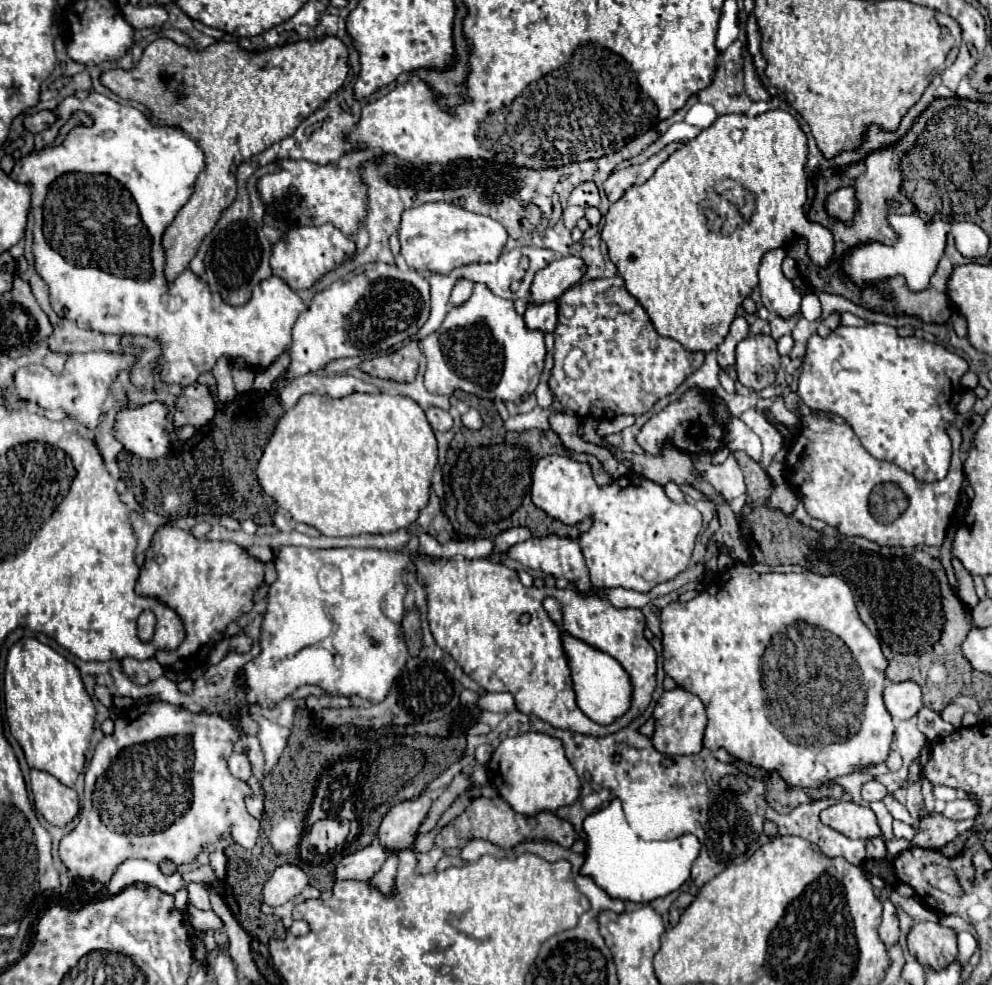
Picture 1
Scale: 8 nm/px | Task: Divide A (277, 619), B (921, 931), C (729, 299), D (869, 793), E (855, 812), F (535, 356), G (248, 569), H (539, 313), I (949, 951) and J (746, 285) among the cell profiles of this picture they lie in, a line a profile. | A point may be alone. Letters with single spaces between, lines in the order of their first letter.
A
B I
C J
D
E
F
G
H

